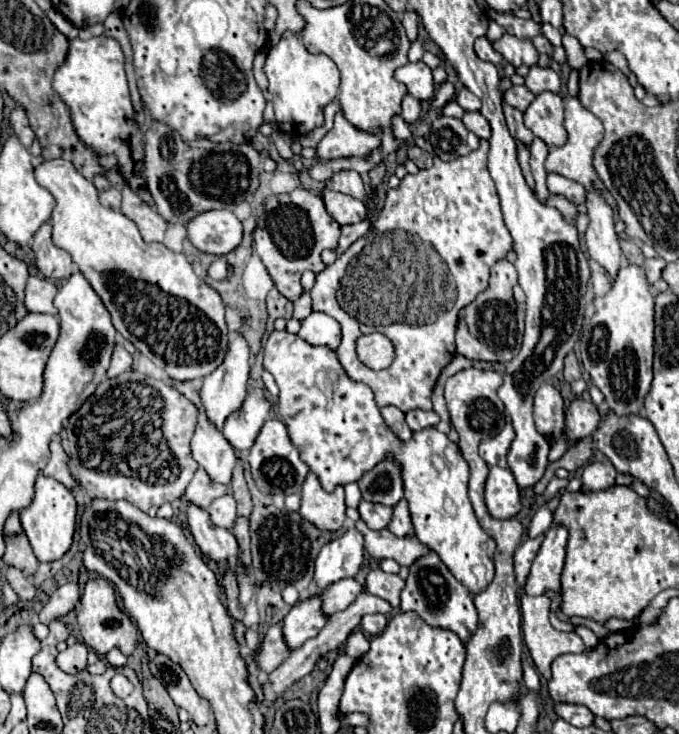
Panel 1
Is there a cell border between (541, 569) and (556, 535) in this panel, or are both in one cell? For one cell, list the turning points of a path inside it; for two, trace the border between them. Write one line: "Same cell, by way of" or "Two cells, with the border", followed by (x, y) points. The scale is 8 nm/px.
Same cell, by way of (548, 550)

